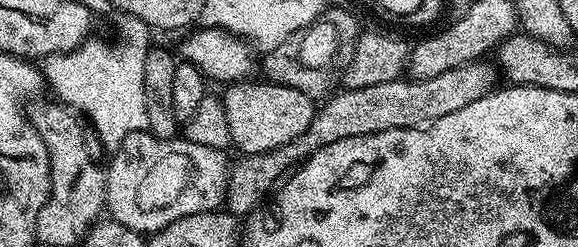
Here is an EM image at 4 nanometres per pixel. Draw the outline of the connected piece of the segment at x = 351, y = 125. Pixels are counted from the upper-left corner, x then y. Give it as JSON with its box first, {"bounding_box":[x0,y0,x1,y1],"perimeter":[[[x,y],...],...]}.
{"bounding_box":[227,61,499,217],"perimeter":[[[489,61],[464,63],[430,79],[402,77],[390,83],[371,85],[354,91],[338,90],[338,95],[322,111],[320,108],[314,114],[313,124],[295,141],[262,155],[238,158],[238,163],[232,164],[227,192],[229,214],[247,217],[270,198],[274,188],[294,168],[319,149],[335,141],[343,141],[343,137],[363,137],[367,133],[383,133],[387,129],[424,127],[426,123],[433,123],[439,117],[447,117],[447,113],[456,113],[458,109],[463,109],[463,105],[471,105],[471,101],[479,101],[483,96],[491,94],[498,86],[499,75],[492,62],[485,62]]]}

